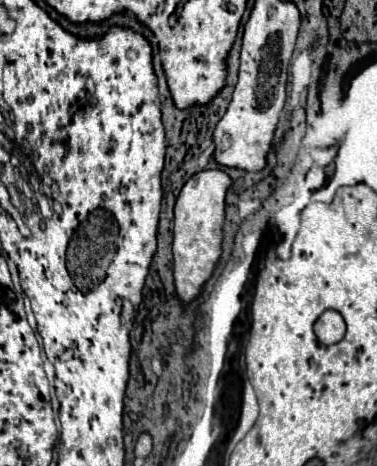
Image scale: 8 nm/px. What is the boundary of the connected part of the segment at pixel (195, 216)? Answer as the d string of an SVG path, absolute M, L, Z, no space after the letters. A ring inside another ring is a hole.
M202 170L186 180L174 204L174 280L182 302L190 302L200 294L202 284L212 276L222 252L222 224L224 224L224 196L230 188L230 176L216 170Z

